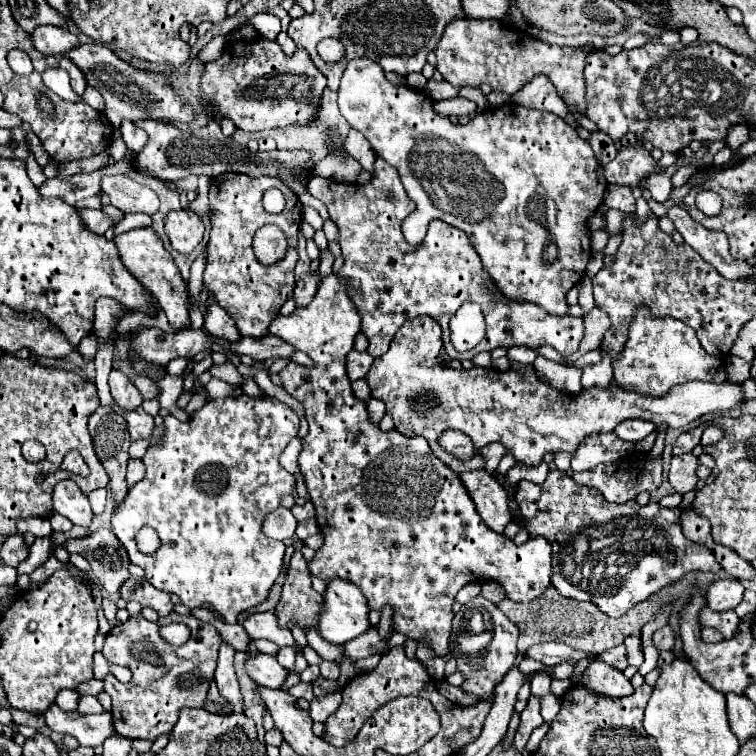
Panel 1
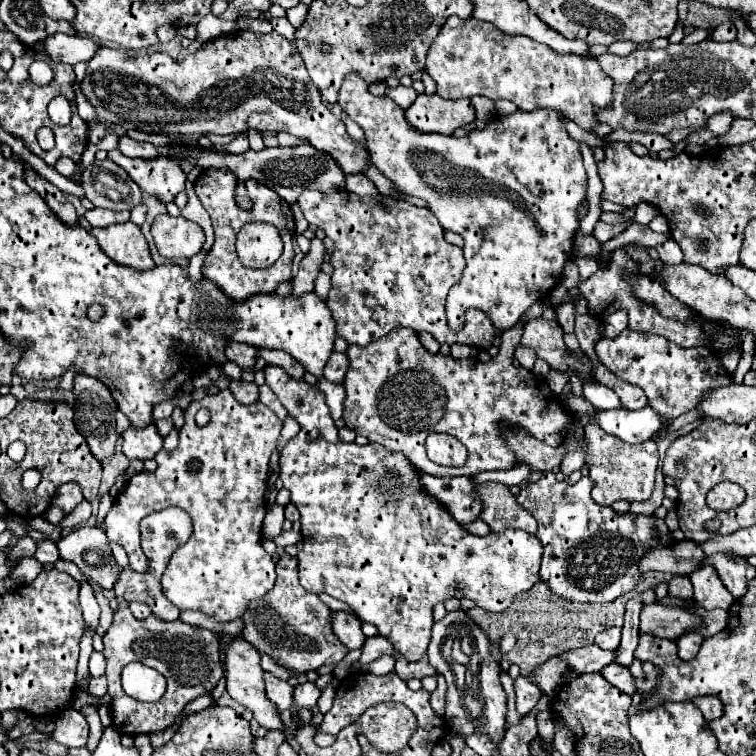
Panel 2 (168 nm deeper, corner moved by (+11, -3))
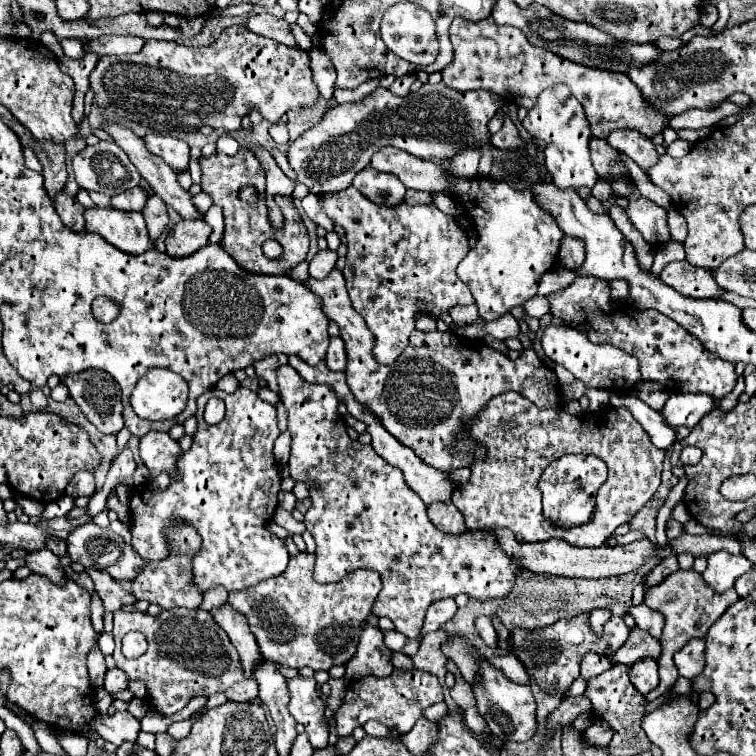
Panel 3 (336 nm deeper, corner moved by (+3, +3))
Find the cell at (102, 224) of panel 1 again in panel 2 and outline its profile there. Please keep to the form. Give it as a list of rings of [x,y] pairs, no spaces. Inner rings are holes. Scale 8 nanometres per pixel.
[[[92,209],[84,215],[92,227],[106,227],[114,223],[126,223],[130,219],[130,211],[112,211],[112,209]]]

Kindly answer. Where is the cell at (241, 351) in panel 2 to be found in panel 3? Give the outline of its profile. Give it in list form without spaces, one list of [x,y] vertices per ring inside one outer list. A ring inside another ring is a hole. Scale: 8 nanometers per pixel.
[[[268,355],[268,357],[258,359],[258,361],[254,363],[256,375],[262,377],[262,379],[266,379],[266,381],[268,381],[268,387],[270,387],[272,391],[276,391],[276,393],[278,393],[278,383],[276,383],[276,369],[278,369],[278,365],[280,365],[280,363],[278,363],[276,355]]]

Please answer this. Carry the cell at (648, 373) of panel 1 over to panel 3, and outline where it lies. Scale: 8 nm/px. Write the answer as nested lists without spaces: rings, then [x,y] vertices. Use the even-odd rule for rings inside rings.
[[[578,277],[570,287],[548,295],[548,301],[550,301],[550,313],[552,315],[562,317],[566,325],[570,325],[578,331],[586,332],[592,343],[610,343],[610,345],[616,345],[616,347],[632,353],[640,363],[642,379],[660,383],[668,393],[706,393],[706,395],[712,395],[714,399],[722,399],[722,397],[730,395],[734,385],[736,385],[736,379],[738,379],[736,365],[732,365],[732,363],[720,359],[716,353],[708,351],[692,333],[688,333],[676,321],[668,319],[666,315],[662,315],[654,309],[640,311],[636,307],[622,305],[622,303],[614,305],[610,301],[608,281],[604,281],[604,279]]]

